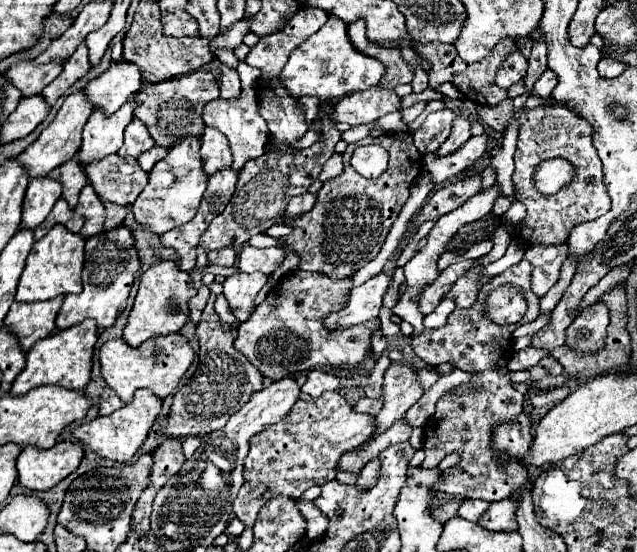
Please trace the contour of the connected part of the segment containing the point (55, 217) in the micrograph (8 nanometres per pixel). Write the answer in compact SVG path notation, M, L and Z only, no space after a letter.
M59 198L57 204L53 206L51 214L45 218L45 222L33 232L35 240L39 240L41 236L45 236L45 228L49 230L49 228L53 228L57 224L63 224L69 232L75 232L77 234L81 230L81 226L83 226L83 218L75 218L75 212L69 210L69 206L65 206L65 200L63 198Z

